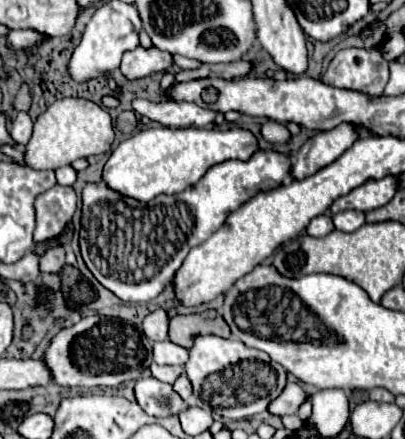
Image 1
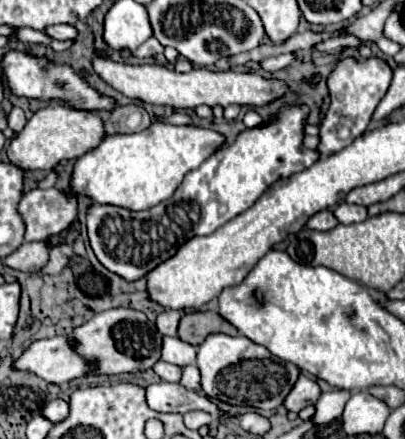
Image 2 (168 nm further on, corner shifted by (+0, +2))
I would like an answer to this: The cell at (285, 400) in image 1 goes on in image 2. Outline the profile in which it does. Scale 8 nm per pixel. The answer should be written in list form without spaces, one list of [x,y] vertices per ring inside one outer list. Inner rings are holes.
[[[299,375],[299,379],[297,379],[297,383],[293,385],[293,389],[289,391],[289,395],[285,397],[285,409],[287,411],[293,411],[293,413],[299,413],[303,407],[307,407],[307,405],[313,405],[317,399],[319,399],[319,395],[321,395],[321,389],[319,389],[319,385],[313,381],[313,379],[309,379],[307,375]]]

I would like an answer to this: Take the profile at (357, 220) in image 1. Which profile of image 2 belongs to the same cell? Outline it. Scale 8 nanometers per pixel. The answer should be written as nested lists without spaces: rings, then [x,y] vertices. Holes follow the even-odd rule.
[[[339,203],[335,209],[335,217],[343,225],[351,223],[361,223],[367,219],[367,207],[363,205],[349,205],[349,203]]]

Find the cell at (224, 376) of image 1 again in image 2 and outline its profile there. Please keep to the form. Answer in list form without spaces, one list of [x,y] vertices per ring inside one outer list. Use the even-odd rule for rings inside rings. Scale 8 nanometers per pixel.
[[[211,333],[199,345],[199,349],[197,349],[197,369],[201,373],[203,393],[209,399],[239,401],[235,405],[245,405],[245,407],[253,407],[253,409],[275,409],[275,407],[279,407],[283,403],[283,399],[287,397],[287,393],[291,391],[291,387],[295,385],[297,377],[299,377],[299,369],[293,363],[281,361],[279,357],[271,355],[265,347],[249,341],[243,335],[229,337],[229,335],[223,335],[223,333]]]

